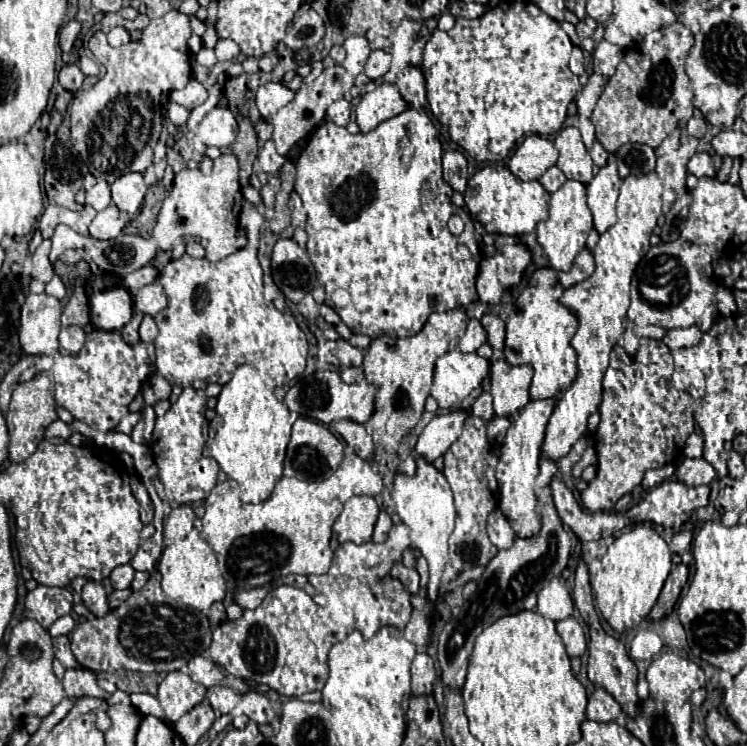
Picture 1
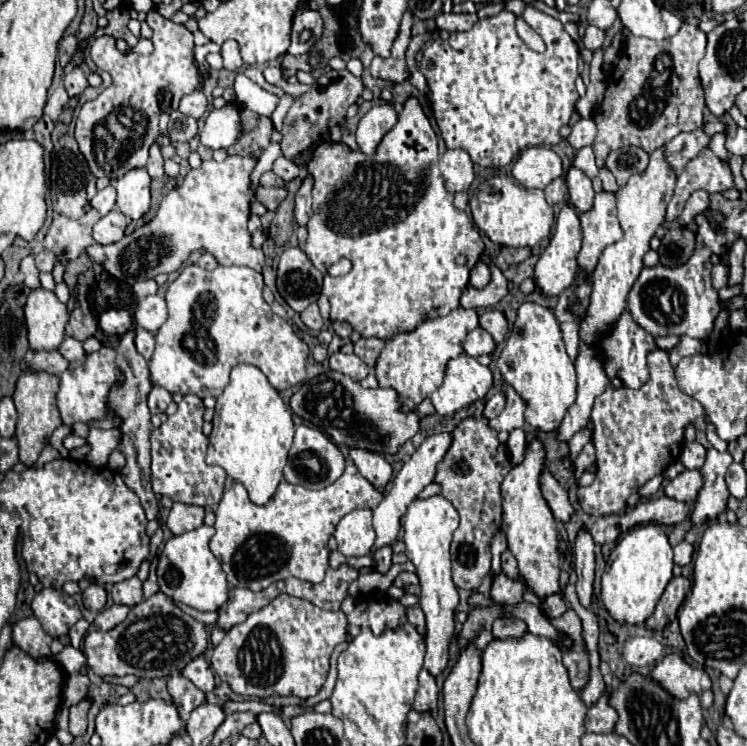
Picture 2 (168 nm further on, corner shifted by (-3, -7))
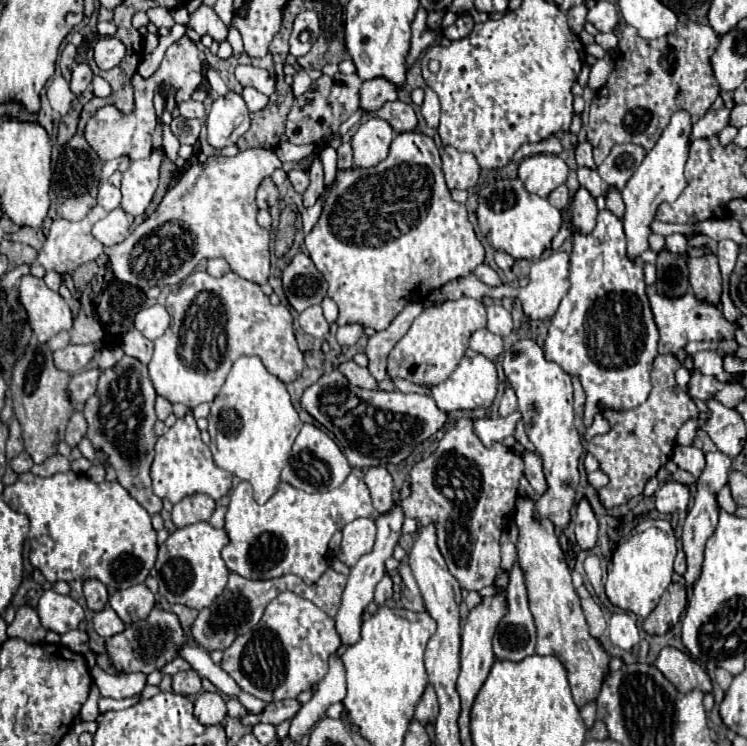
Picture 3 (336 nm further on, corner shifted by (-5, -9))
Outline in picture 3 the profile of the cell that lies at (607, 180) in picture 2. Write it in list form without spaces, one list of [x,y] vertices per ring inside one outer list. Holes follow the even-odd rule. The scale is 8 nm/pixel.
[[[609,186],[609,192],[607,192],[607,210],[609,210],[611,214],[615,214],[619,220],[623,220],[625,204],[623,204],[623,200],[621,200],[619,194],[621,194],[621,192],[617,192],[617,188]]]

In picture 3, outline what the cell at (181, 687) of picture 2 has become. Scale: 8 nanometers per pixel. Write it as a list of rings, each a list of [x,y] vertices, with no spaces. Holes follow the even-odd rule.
[[[195,670],[177,672],[173,676],[173,692],[183,696],[197,696],[201,692],[201,678]]]

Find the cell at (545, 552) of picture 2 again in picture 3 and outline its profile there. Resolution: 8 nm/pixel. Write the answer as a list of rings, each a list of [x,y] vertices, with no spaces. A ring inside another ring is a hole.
[[[517,498],[515,522],[519,526],[519,562],[525,572],[525,586],[529,592],[531,614],[537,624],[537,646],[535,652],[541,656],[555,656],[567,670],[573,700],[579,708],[595,702],[601,684],[607,678],[611,656],[605,652],[599,640],[589,634],[579,596],[571,582],[571,570],[565,562],[565,554],[559,546],[559,538],[553,536],[549,524],[533,524],[533,500]]]

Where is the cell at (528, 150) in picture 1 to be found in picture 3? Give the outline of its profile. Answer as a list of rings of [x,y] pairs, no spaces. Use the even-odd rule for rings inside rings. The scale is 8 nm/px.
[[[551,154],[529,156],[519,166],[519,180],[525,184],[529,192],[547,198],[551,190],[565,184],[567,164],[559,156]]]

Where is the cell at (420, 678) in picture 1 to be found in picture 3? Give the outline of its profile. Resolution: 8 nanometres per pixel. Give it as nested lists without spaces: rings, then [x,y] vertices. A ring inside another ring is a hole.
[[[429,684],[425,688],[425,694],[423,694],[417,710],[415,710],[415,720],[421,722],[423,726],[425,724],[433,724],[435,718],[437,718],[437,714],[439,714],[439,702],[437,702],[437,696],[435,696],[433,686]]]

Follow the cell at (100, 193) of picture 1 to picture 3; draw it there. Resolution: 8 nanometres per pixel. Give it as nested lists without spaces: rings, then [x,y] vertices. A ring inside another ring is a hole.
[[[101,182],[99,184],[99,194],[97,194],[97,202],[109,212],[113,208],[117,208],[121,204],[121,192],[119,188],[115,188],[109,182]]]

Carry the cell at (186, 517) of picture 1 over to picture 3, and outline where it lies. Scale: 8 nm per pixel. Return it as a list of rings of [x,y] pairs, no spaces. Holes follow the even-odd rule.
[[[191,494],[173,506],[171,518],[177,528],[183,528],[189,524],[209,520],[215,506],[217,506],[217,502],[213,498],[209,498],[207,494]]]

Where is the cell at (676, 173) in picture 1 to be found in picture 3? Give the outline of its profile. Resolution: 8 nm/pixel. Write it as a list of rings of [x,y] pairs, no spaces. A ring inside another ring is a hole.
[[[727,106],[721,110],[709,110],[699,122],[693,124],[691,140],[709,138],[709,136],[719,134],[729,124],[729,114],[731,114],[731,108],[727,108]]]

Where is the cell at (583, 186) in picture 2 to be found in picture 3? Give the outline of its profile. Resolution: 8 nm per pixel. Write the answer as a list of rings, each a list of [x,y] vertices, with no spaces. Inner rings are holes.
[[[579,188],[575,192],[575,200],[573,200],[573,226],[575,232],[581,234],[591,234],[595,228],[595,218],[597,218],[597,206],[595,206],[595,198],[585,192],[585,188]]]

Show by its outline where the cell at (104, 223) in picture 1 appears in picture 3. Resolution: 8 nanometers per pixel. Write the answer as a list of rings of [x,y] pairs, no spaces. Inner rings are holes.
[[[115,208],[107,214],[107,218],[99,220],[93,226],[93,236],[105,246],[115,246],[119,242],[123,242],[129,234],[129,218],[125,214],[123,208]]]

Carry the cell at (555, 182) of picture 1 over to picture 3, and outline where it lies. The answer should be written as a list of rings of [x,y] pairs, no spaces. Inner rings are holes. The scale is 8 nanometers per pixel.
[[[561,184],[559,188],[555,188],[551,194],[549,194],[549,198],[547,198],[555,208],[559,208],[559,210],[563,210],[567,204],[569,204],[569,190],[567,190],[567,186],[565,184]]]

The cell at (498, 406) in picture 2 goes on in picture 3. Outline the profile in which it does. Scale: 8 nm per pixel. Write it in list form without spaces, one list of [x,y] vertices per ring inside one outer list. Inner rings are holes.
[[[507,388],[503,398],[501,398],[501,404],[499,404],[499,414],[501,416],[509,416],[517,410],[517,396],[515,396],[515,390],[513,388]]]

